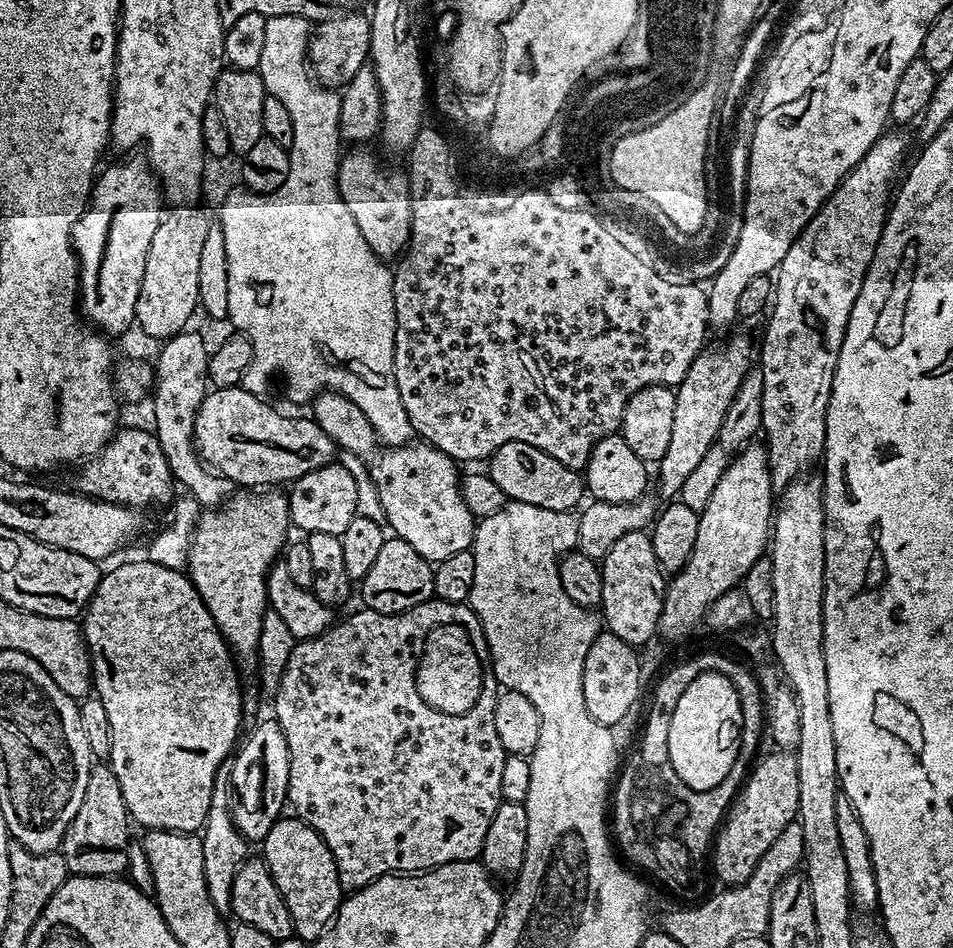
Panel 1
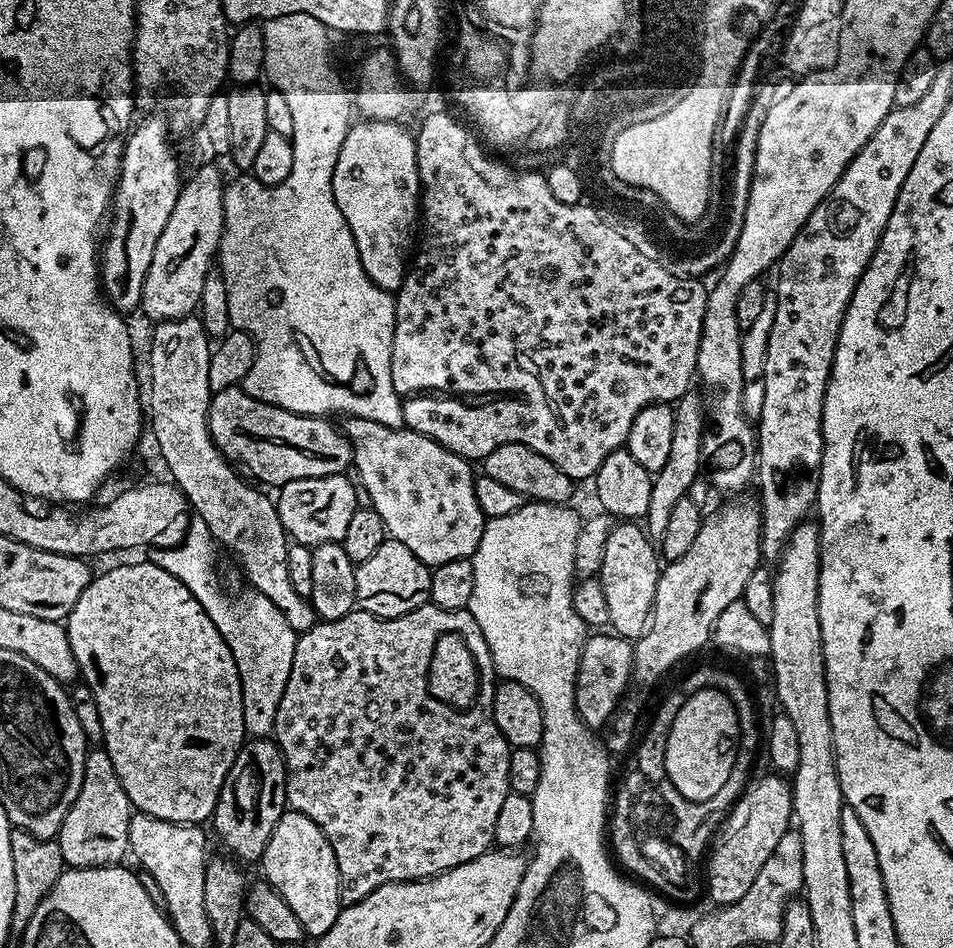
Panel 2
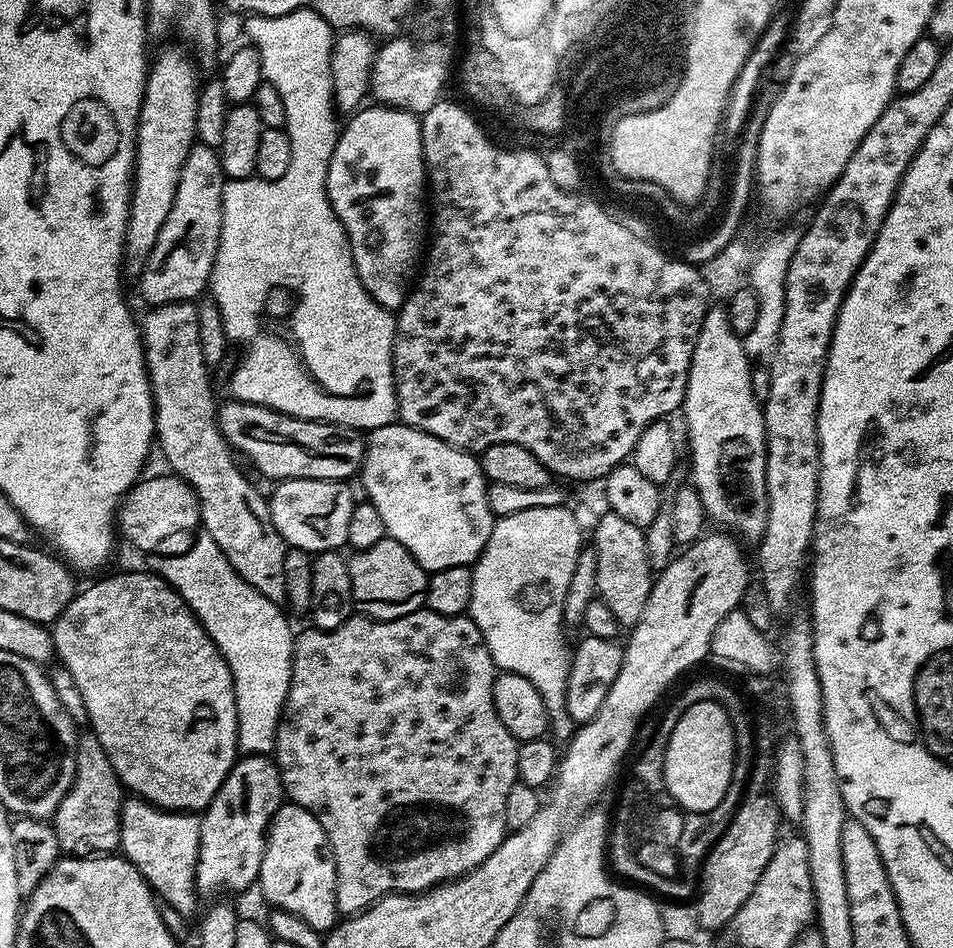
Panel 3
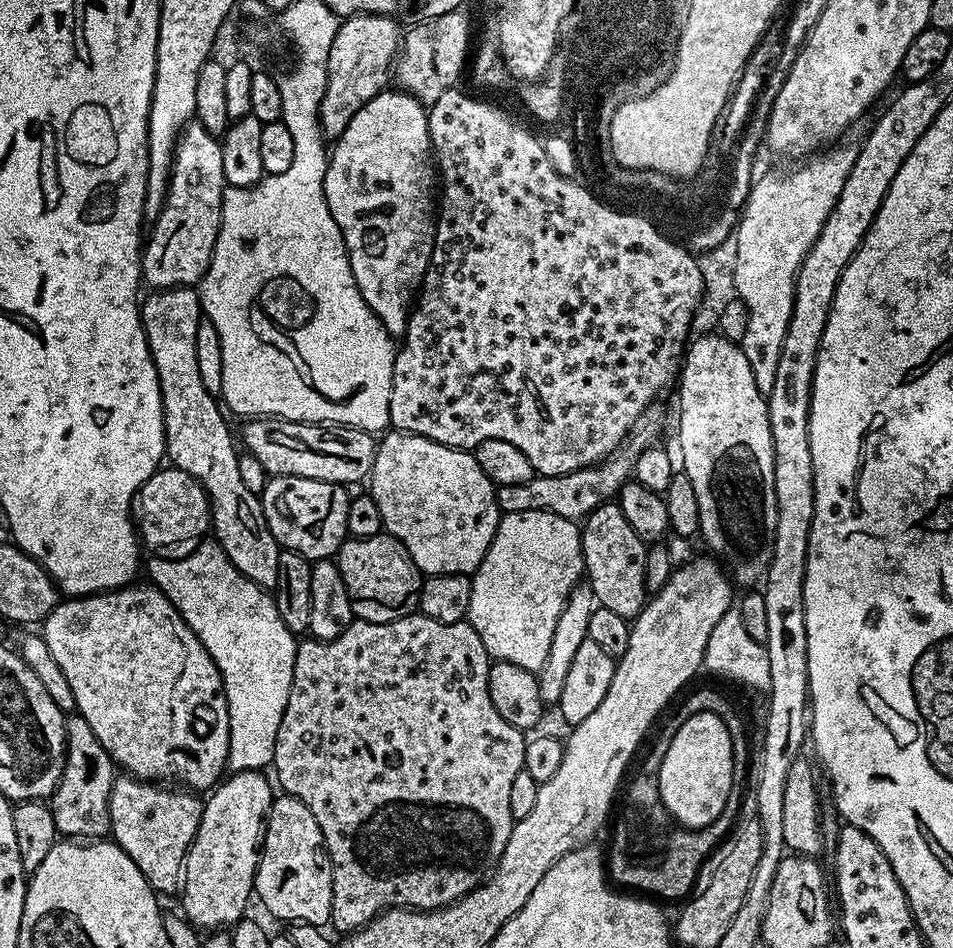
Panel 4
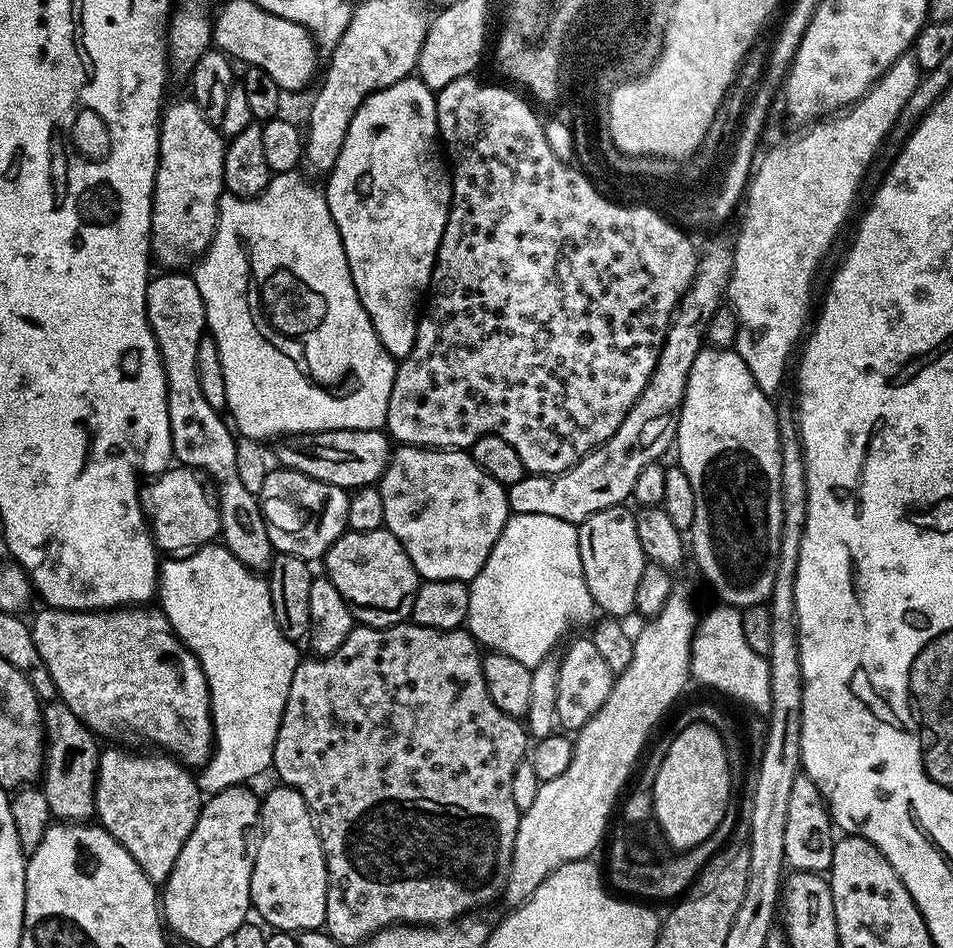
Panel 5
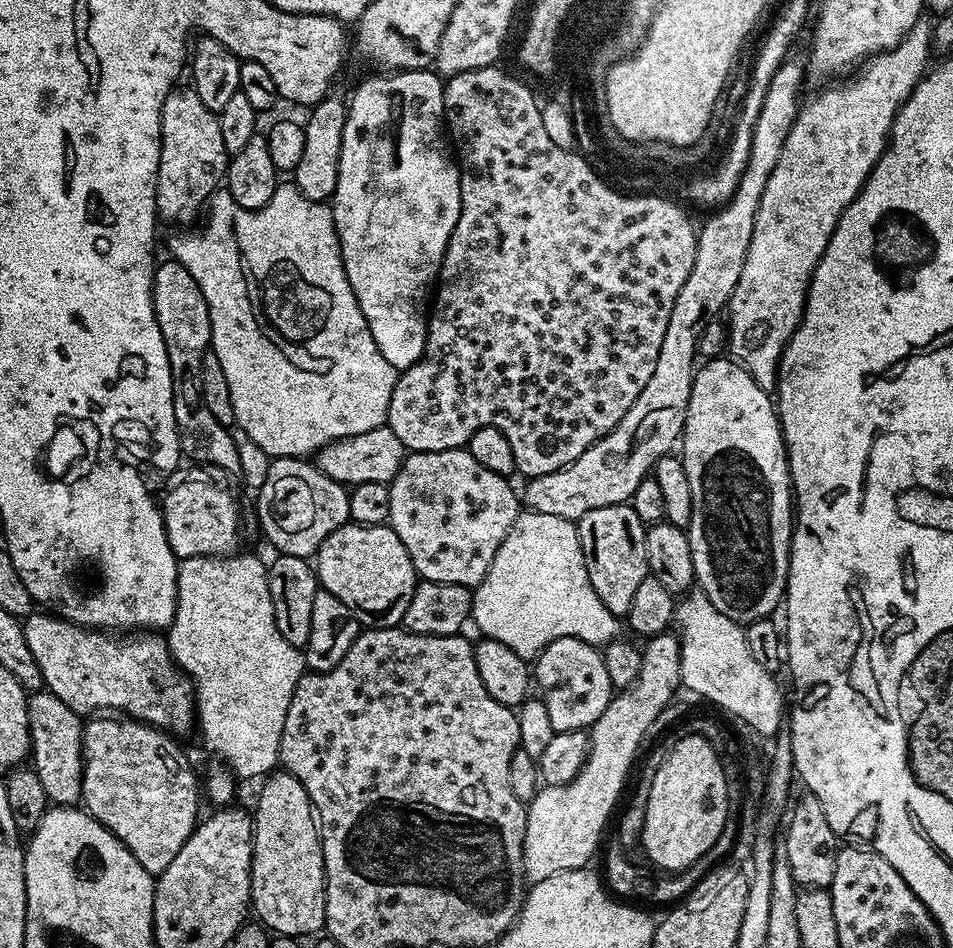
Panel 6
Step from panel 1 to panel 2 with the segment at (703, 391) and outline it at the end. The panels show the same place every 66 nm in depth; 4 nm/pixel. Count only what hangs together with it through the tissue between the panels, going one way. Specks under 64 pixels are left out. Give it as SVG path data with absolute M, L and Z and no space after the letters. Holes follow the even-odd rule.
M690 390L678 401L674 408L676 421L674 422L674 438L670 442L670 455L666 458L666 466L655 473L650 490L650 506L646 517L646 531L649 540L658 542L662 534L666 534L666 525L670 513L678 501L685 499L690 486L702 472L702 453L704 451L704 433L706 431L706 404Z

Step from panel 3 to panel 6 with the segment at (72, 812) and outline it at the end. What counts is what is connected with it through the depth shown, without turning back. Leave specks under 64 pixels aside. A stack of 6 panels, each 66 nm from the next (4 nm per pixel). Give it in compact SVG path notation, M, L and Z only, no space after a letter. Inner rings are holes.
M34 692L28 698L28 729L32 739L30 764L42 781L49 801L56 806L79 805L84 777L84 724L81 713L70 710L70 706L66 706L66 702L52 692Z

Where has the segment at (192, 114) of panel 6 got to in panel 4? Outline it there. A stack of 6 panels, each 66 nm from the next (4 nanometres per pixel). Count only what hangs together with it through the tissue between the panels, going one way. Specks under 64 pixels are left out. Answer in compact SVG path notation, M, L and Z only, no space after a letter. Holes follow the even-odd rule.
M189 122L184 125L179 144L172 154L172 173L168 179L168 193L162 210L151 221L152 233L147 233L146 243L142 248L140 270L142 280L149 289L186 288L199 285L212 261L212 251L220 233L222 218L222 198L225 190L224 171L222 170L222 150L220 140L202 127Z

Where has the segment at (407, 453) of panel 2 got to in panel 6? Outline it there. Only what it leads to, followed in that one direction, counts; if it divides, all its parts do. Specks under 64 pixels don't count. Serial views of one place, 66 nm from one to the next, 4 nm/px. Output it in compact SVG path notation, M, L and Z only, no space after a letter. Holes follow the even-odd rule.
M464 448L405 455L398 474L388 485L388 524L394 534L402 538L402 546L406 546L406 554L410 554L414 562L417 577L434 582L454 582L471 589L486 578L494 562L494 554L498 554L498 546L502 546L506 534L522 511L522 500L517 489L515 492L508 483L505 477L494 474L494 470L486 470L482 462L474 462Z

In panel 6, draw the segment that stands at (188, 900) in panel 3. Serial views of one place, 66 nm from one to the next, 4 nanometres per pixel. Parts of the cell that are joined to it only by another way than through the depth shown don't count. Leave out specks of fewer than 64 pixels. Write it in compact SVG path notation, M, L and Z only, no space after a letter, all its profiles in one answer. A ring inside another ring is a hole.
M92 718L84 724L84 777L82 778L82 801L83 811L89 816L93 816L106 830L110 830L119 838L126 846L126 850L130 850L130 854L134 854L134 858L142 866L142 870L146 870L153 878L160 876L166 866L170 866L170 862L174 862L174 857L178 855L178 850L182 850L182 846L186 846L186 838L190 838L190 834L196 828L198 823L198 815L196 811L200 808L200 796L202 800L202 784L196 781L196 772L192 769L192 764L188 761L188 756L175 744L173 737L169 733L152 727L151 724L142 724L138 720L131 718L116 718L120 720L96 720L100 718Z

